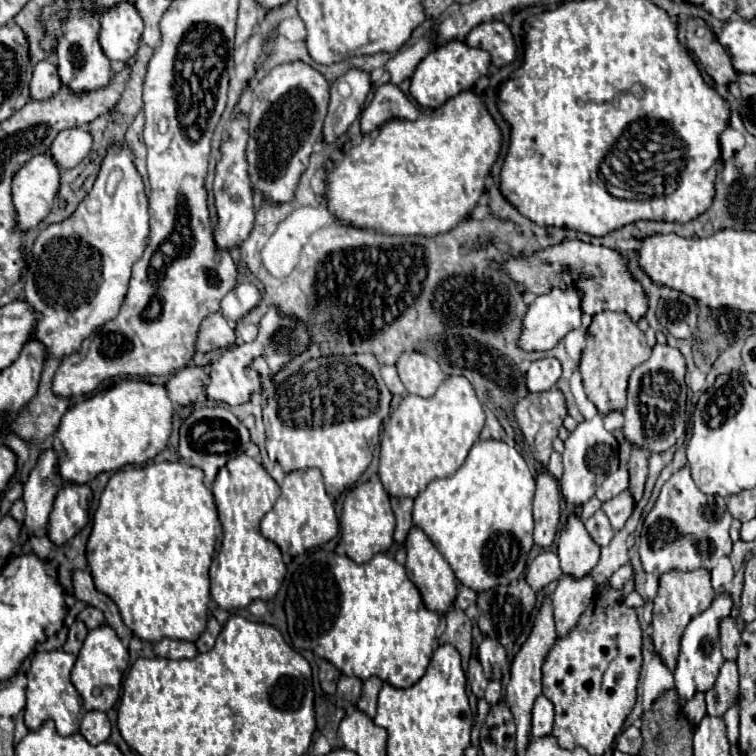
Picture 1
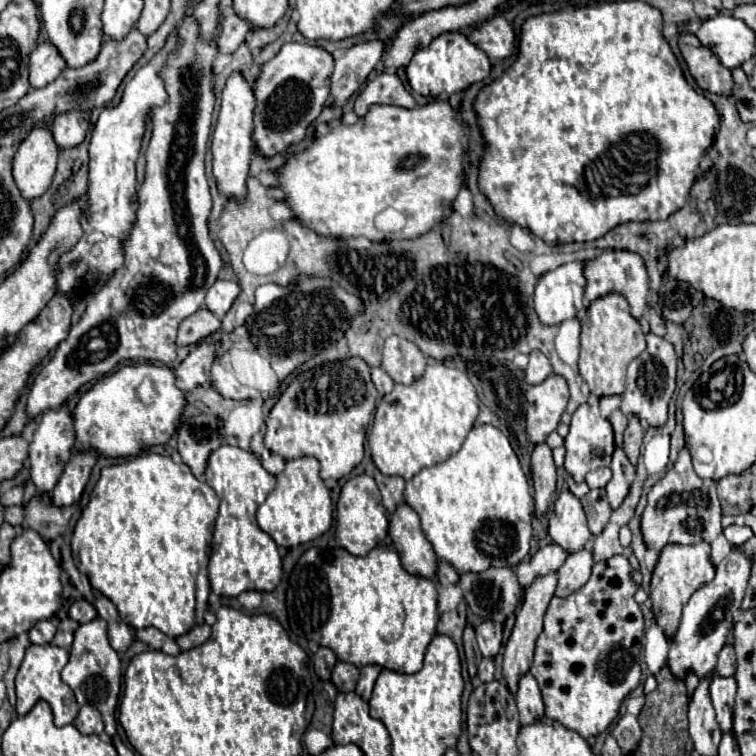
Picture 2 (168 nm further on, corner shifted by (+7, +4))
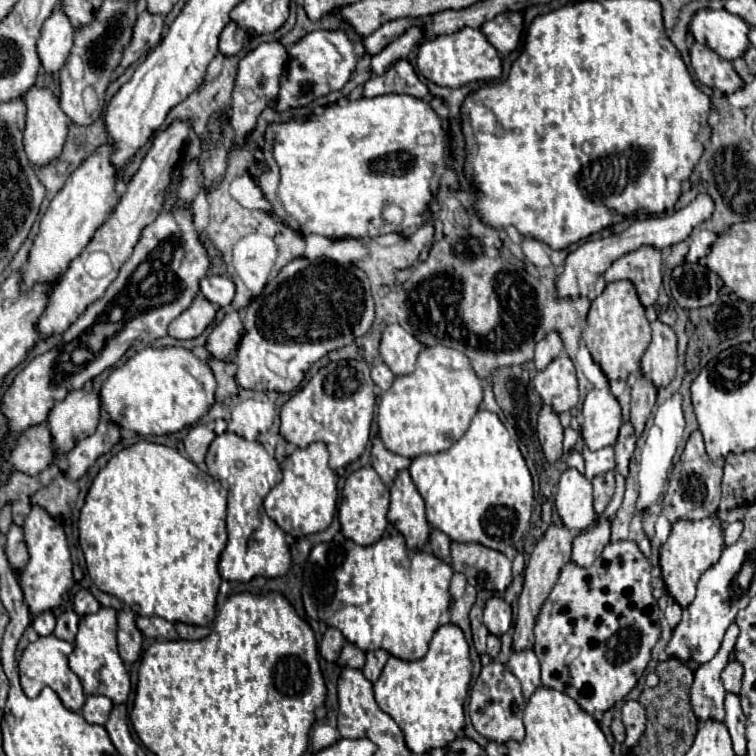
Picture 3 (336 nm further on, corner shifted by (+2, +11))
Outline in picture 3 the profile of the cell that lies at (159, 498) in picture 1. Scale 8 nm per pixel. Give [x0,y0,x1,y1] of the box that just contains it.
[78,441,228,625]

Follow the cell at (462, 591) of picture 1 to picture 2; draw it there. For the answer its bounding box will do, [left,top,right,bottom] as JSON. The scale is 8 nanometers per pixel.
[437,562,459,586]

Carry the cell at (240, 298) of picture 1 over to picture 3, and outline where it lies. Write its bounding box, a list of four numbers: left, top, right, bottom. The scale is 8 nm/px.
[200,275,234,307]

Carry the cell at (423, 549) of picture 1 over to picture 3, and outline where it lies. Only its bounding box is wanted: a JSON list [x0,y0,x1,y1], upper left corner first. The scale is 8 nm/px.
[388,469,430,549]

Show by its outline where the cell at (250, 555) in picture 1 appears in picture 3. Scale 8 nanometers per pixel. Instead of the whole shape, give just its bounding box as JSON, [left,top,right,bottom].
[206,433,290,583]

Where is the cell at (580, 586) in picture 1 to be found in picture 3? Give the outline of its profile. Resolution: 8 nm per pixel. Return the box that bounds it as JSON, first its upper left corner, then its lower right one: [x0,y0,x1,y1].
[572,519,610,565]

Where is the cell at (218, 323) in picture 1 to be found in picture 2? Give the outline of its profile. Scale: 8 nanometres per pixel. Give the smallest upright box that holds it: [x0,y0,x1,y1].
[177,308,221,346]

